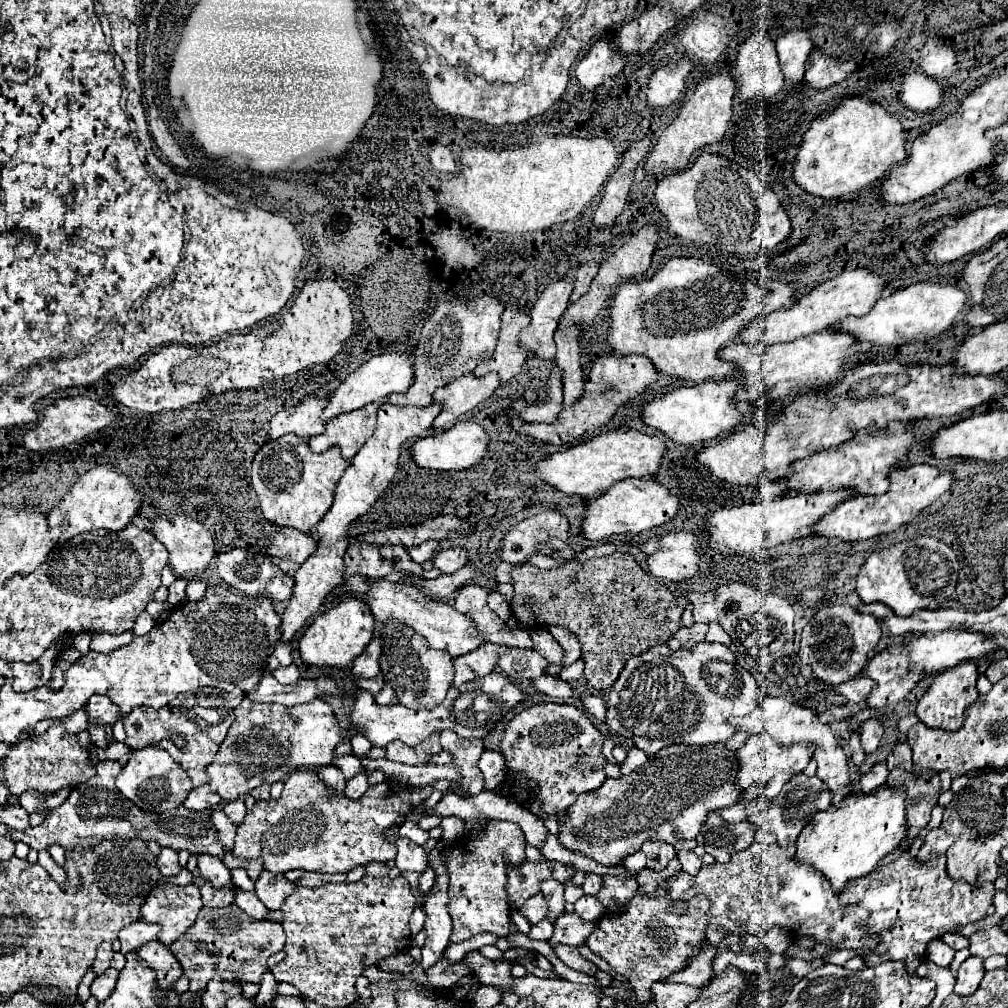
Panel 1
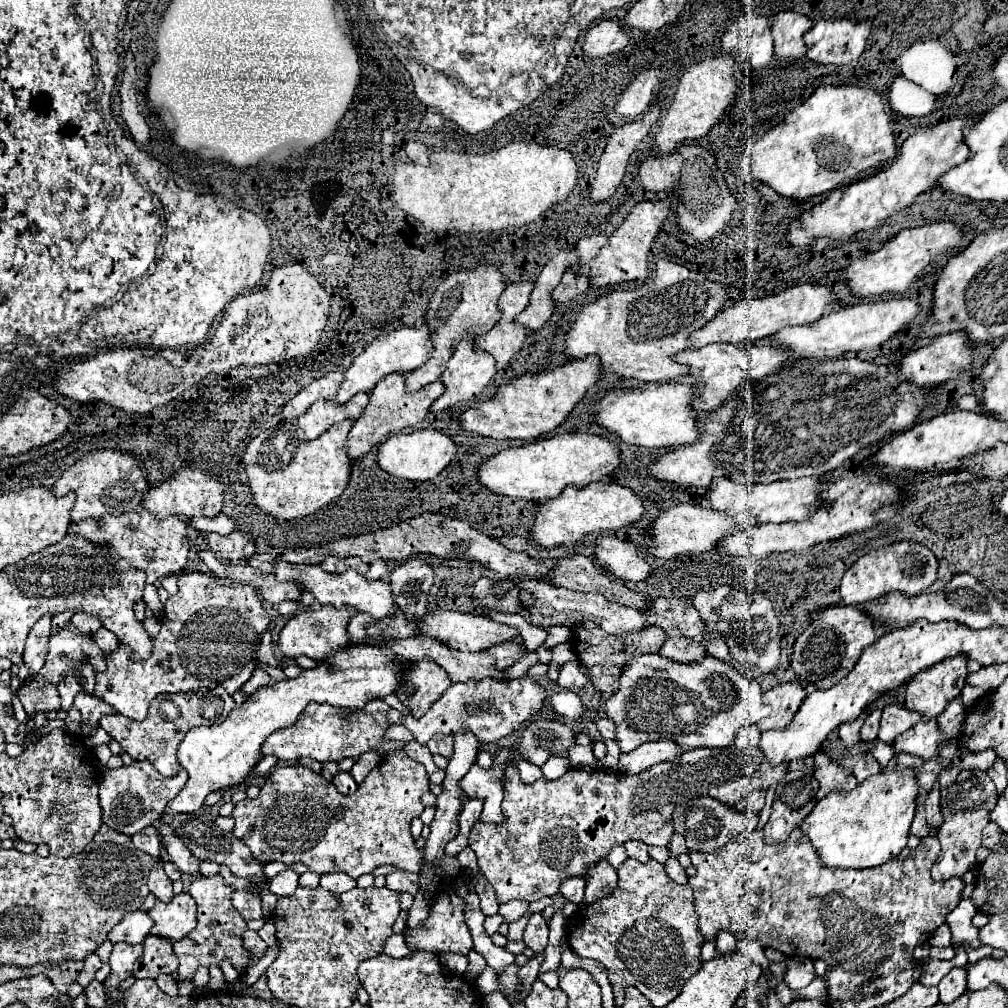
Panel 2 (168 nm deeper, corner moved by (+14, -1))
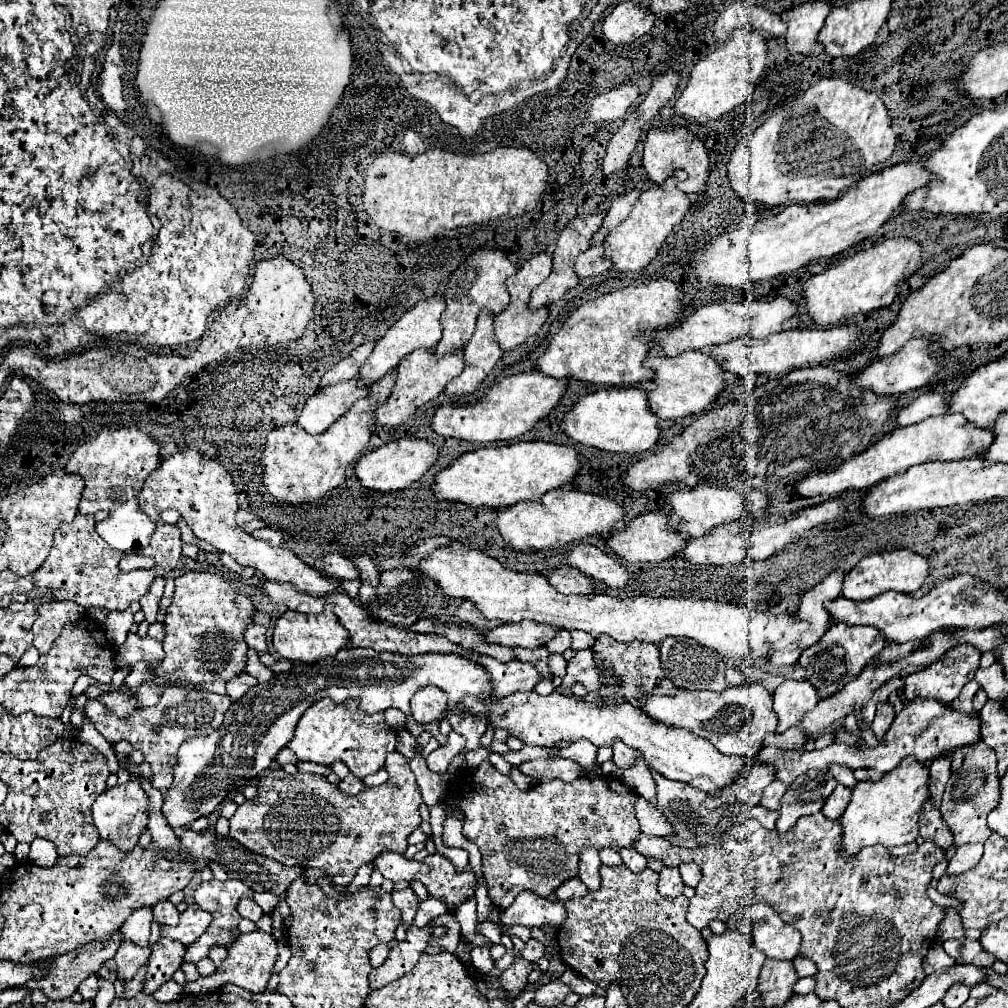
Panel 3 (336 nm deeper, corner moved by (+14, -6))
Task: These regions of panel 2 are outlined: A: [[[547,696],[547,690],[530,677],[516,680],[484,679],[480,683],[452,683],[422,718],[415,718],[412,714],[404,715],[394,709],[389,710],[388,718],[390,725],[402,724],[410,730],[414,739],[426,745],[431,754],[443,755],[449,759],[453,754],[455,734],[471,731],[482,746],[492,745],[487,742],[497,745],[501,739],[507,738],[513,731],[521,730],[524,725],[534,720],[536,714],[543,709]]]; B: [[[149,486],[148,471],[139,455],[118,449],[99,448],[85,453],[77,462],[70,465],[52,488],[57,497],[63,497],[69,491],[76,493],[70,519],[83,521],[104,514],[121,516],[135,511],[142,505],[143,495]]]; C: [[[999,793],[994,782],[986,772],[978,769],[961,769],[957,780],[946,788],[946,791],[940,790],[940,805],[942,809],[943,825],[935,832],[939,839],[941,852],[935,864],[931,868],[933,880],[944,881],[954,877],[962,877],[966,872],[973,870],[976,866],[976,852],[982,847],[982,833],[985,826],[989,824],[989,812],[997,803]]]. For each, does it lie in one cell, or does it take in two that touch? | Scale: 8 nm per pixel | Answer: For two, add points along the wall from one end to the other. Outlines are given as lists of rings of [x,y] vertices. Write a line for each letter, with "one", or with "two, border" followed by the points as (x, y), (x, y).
A: two, border (453, 736), (450, 734), (436, 734), (426, 745)
B: one
C: one

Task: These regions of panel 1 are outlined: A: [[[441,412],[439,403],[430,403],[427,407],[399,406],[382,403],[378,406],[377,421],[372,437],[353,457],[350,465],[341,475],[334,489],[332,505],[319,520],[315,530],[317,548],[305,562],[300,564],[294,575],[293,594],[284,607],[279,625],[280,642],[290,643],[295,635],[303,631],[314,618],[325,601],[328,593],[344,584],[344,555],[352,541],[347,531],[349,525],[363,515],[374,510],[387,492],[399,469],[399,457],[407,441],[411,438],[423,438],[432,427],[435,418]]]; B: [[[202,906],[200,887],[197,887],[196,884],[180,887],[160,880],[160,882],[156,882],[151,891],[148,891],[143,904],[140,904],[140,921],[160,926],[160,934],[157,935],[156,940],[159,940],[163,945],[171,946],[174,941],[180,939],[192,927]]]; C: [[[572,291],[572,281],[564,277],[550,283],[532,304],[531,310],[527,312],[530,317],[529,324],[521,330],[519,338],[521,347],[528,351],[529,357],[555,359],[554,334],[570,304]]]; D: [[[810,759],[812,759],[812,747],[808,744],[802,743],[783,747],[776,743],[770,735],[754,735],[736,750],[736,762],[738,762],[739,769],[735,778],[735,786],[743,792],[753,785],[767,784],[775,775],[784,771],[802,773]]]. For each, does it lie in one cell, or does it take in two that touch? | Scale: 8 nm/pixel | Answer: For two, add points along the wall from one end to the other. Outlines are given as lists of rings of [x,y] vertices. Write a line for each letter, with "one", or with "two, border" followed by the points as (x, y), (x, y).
A: one
B: one
C: one
D: one

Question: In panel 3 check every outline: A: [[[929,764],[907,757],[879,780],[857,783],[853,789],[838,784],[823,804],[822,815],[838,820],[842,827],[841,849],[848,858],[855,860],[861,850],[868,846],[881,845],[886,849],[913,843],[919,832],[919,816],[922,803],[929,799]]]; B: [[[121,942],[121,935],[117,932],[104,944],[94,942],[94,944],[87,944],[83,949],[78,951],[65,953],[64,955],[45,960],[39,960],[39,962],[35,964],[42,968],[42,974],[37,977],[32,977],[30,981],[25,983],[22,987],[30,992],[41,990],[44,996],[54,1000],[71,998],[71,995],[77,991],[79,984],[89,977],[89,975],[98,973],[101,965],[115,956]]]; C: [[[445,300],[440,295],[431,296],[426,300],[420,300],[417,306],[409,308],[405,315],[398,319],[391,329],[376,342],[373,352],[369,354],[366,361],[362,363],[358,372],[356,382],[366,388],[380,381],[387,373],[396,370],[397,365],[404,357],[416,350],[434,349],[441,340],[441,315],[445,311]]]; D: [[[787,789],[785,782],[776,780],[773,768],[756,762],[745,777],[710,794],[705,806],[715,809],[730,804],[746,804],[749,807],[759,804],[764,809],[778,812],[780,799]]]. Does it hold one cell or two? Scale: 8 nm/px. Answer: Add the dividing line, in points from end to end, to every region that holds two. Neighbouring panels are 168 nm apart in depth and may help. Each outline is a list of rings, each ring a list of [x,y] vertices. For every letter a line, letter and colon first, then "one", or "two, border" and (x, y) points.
A: two, border (852, 789), (848, 803), (838, 819)
B: one
C: one
D: two, border (775, 780), (762, 791), (758, 800), (759, 803)

